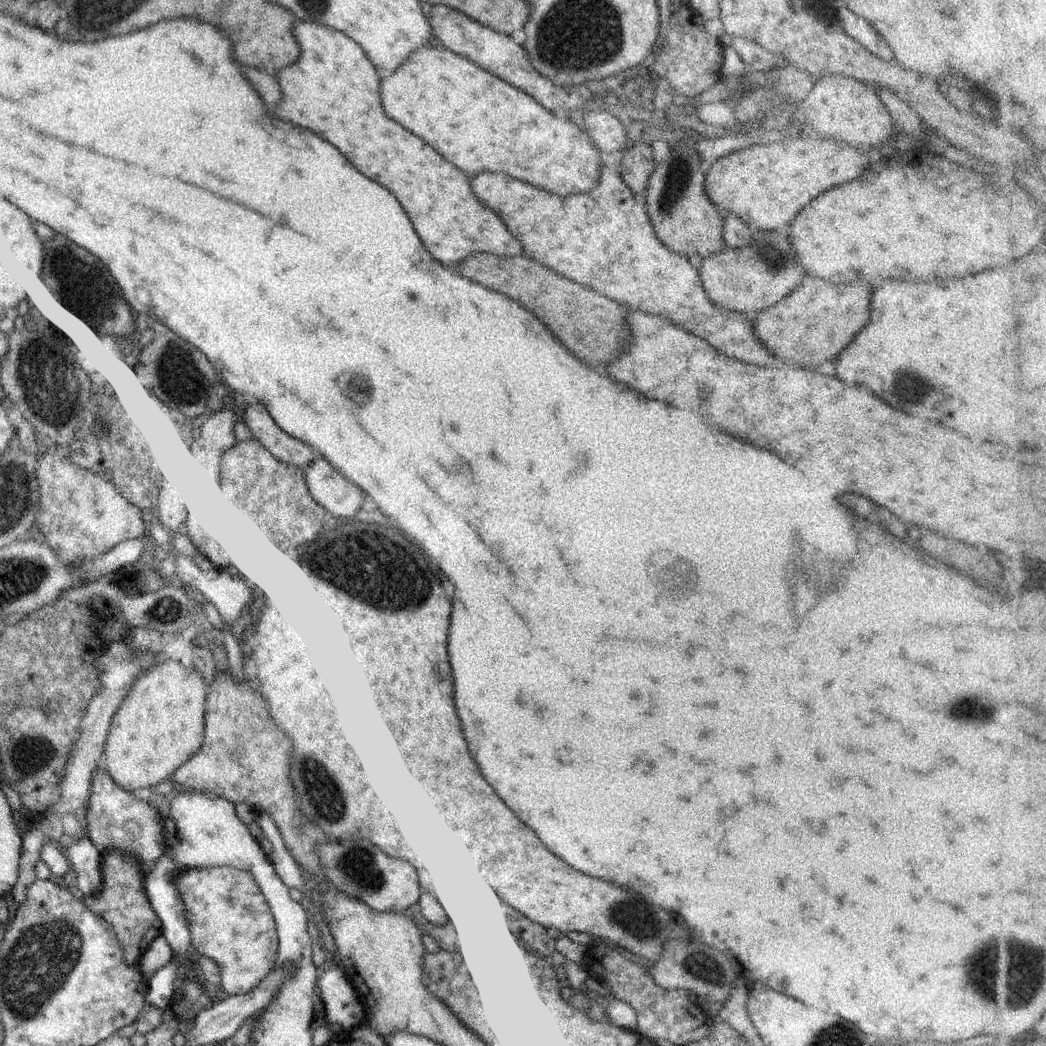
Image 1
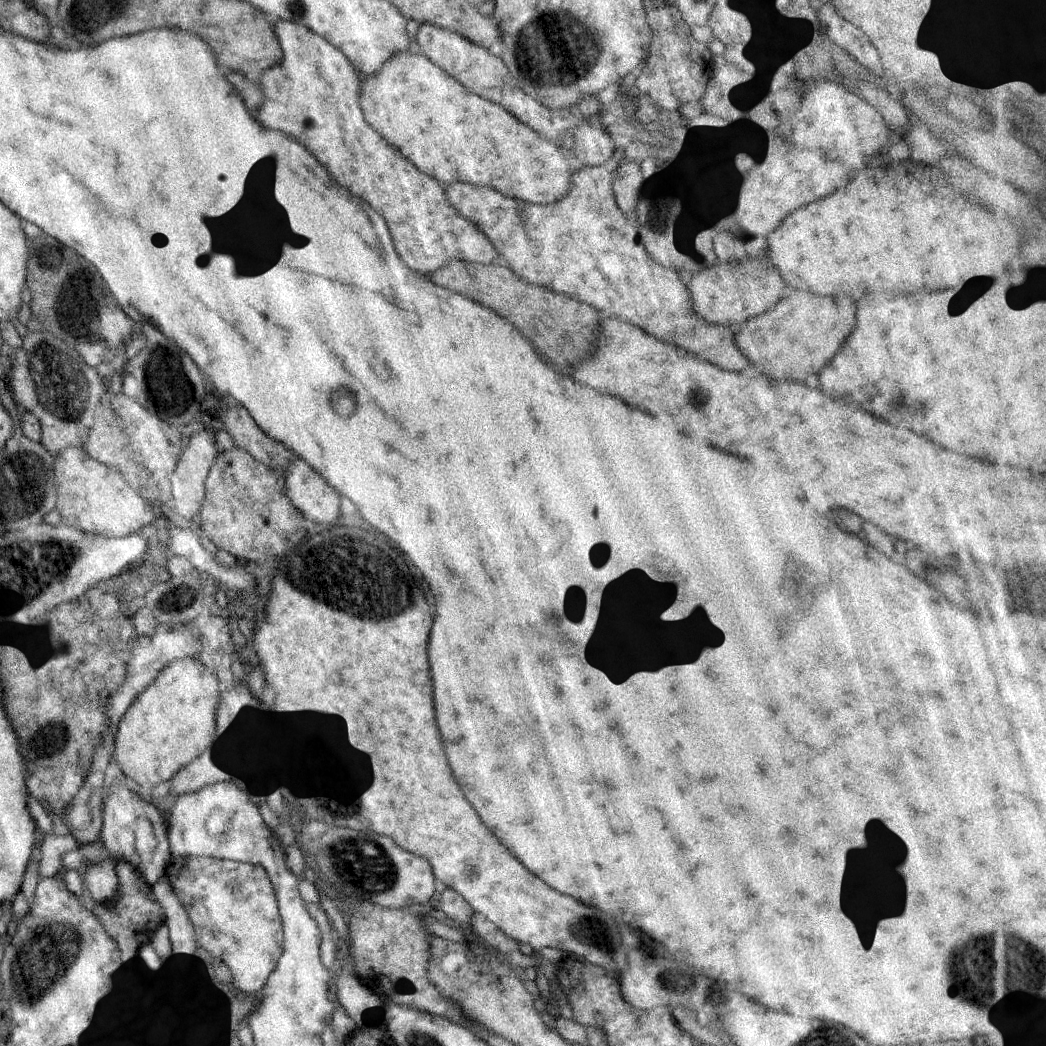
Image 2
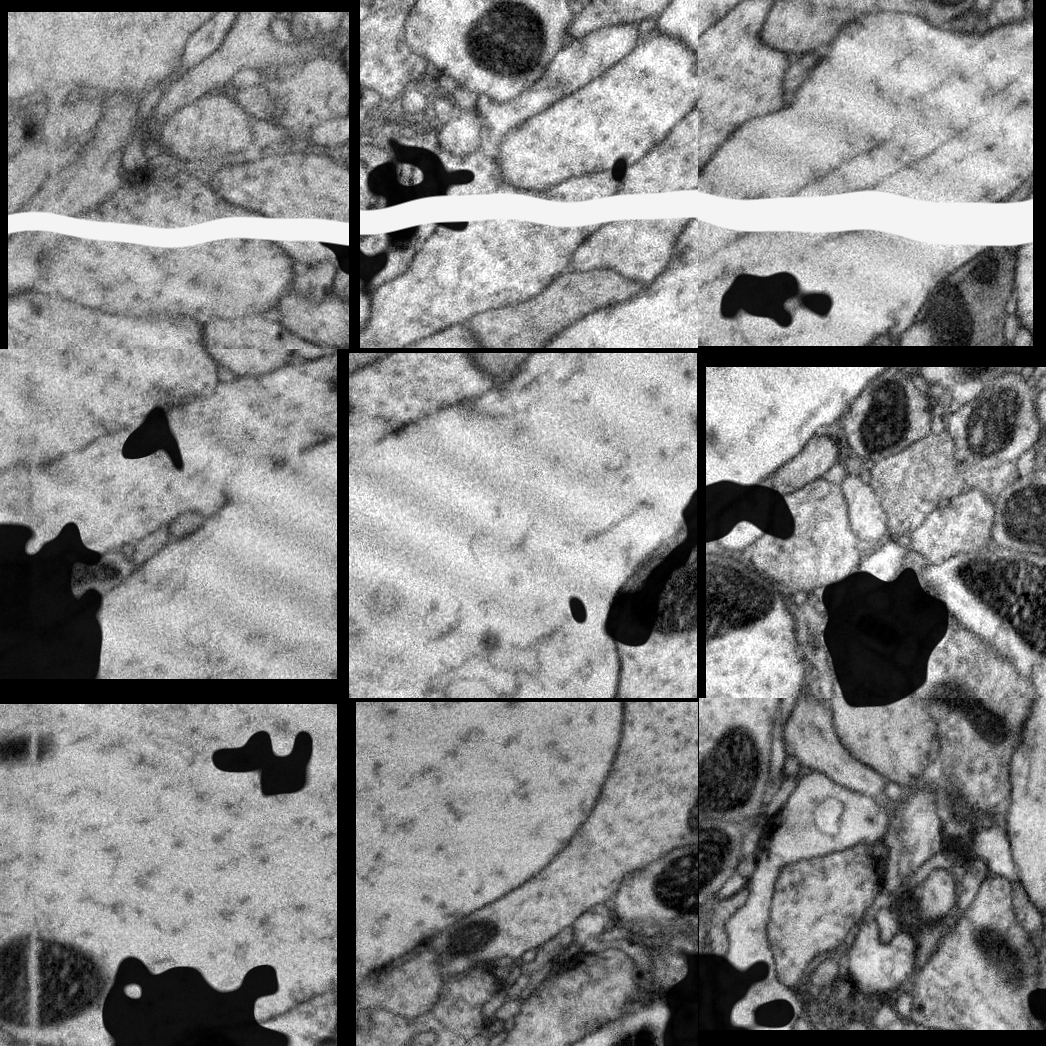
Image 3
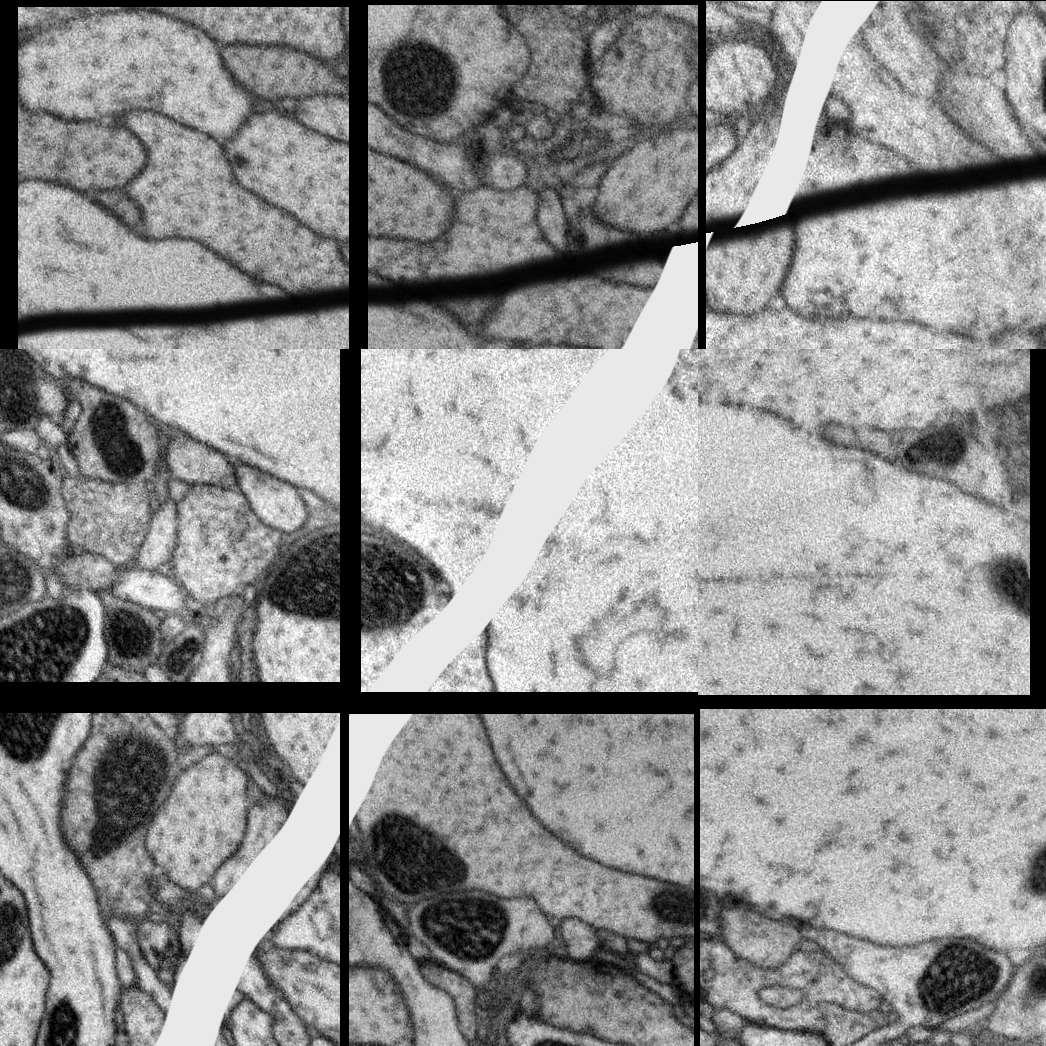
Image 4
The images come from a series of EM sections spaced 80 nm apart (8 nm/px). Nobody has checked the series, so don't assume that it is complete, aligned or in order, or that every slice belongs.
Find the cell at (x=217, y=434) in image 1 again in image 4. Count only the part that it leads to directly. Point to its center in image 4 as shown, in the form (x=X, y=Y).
(x=157, y=552)

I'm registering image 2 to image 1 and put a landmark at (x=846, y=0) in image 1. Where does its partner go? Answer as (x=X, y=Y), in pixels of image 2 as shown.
(x=839, y=4)

